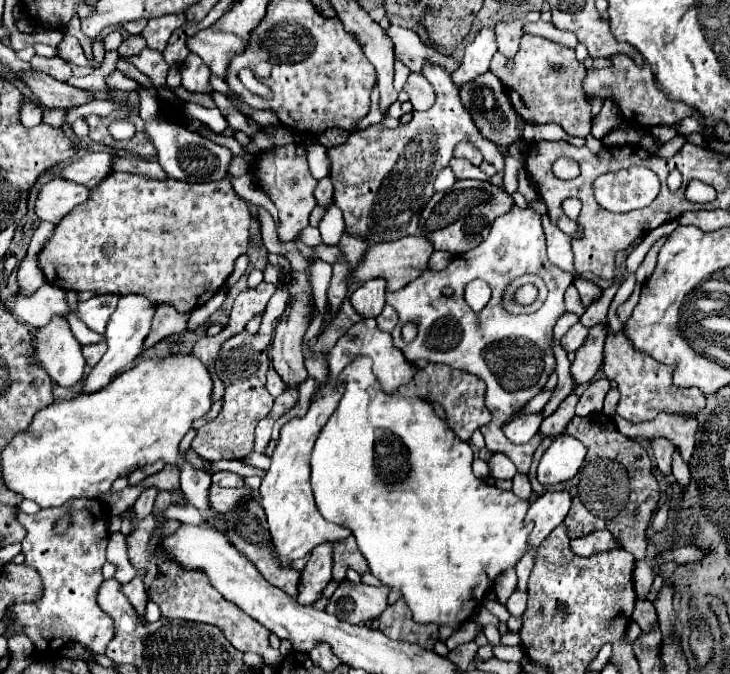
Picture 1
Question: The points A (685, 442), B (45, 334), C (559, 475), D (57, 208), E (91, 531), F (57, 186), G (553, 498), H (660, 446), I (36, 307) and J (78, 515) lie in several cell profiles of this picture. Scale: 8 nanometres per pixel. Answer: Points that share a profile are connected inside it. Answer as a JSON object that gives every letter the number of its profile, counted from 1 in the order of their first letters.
{"A":1,"B":2,"C":3,"D":4,"E":5,"F":4,"G":6,"H":7,"I":8,"J":5}

